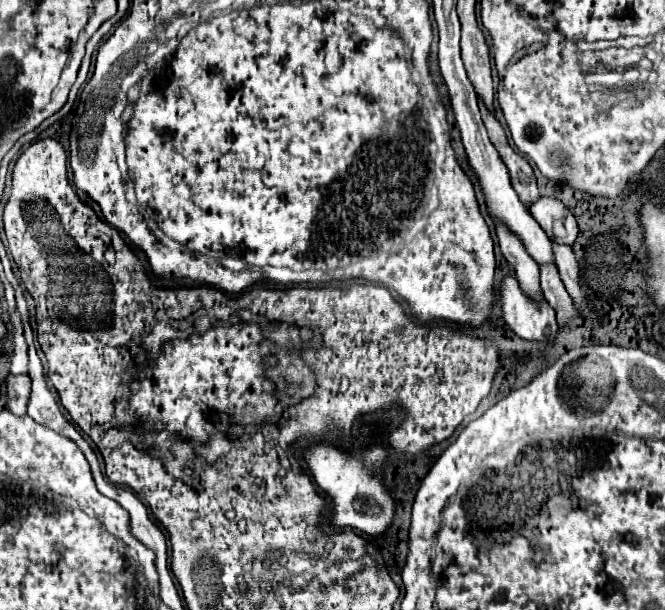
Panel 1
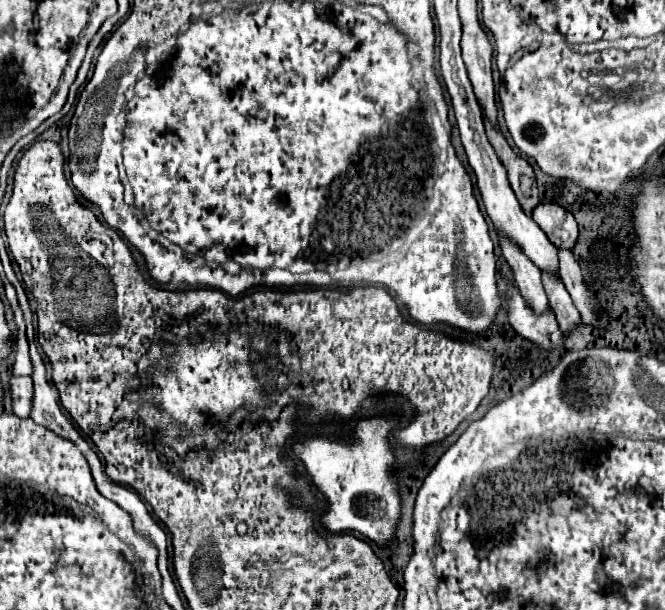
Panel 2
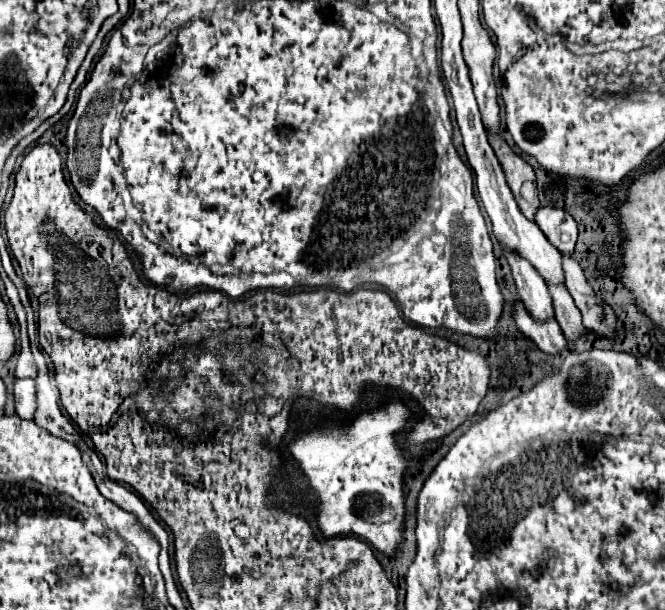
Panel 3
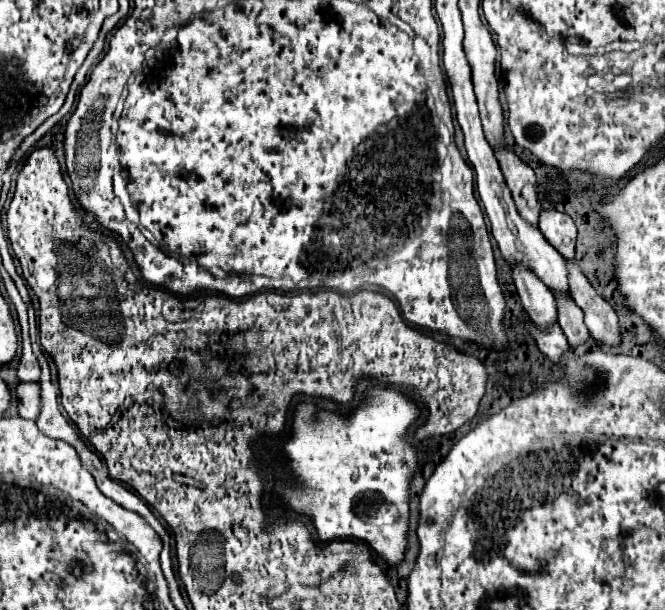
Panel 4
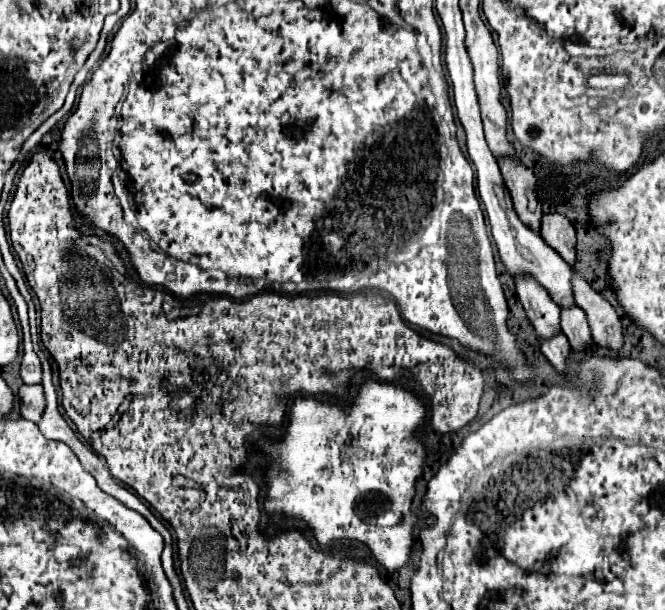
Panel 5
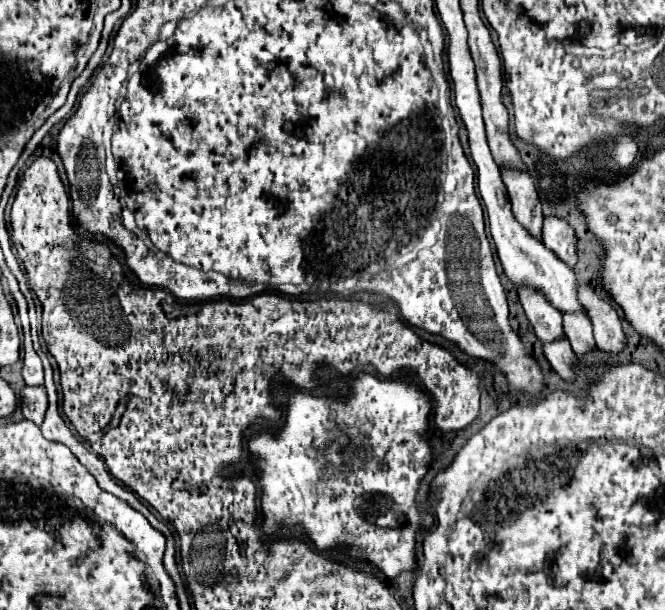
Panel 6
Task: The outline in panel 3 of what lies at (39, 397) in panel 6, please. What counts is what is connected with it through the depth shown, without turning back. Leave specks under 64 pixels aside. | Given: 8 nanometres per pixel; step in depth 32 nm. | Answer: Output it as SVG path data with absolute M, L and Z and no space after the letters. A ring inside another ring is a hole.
M16 380L14 382L14 402L20 418L34 418L36 412L36 382L34 380Z

